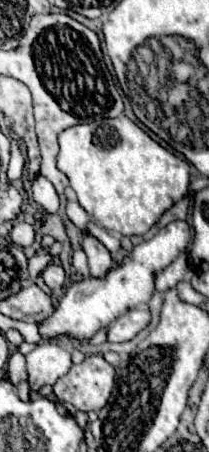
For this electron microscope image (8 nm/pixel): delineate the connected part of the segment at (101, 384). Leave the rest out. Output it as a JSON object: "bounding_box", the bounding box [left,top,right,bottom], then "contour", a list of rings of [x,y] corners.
{"bounding_box":[54,355,114,411],"contour":[[[100,355],[86,357],[80,365],[58,379],[54,395],[66,403],[72,403],[80,411],[100,411],[114,387],[114,369]]]}

